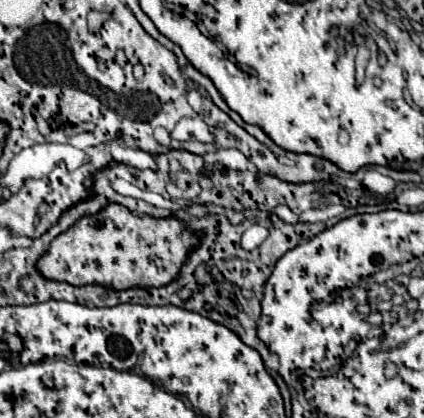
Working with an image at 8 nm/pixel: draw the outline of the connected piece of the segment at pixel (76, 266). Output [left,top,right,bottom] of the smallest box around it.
[37,203,201,291]

